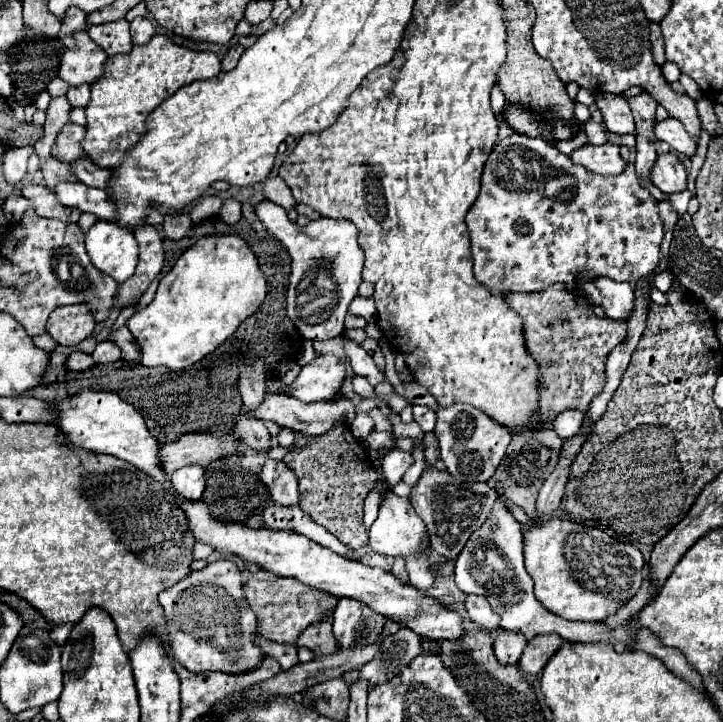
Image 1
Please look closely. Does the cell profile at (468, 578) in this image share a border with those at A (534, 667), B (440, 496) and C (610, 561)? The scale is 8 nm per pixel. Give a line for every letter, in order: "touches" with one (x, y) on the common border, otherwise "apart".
A: touches (547, 633)
B: touches (476, 528)
C: touches (538, 599)

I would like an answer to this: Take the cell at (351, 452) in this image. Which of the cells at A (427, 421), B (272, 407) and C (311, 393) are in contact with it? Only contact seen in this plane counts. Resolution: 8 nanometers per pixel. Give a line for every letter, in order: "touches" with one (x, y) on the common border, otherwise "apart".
A: apart
B: touches (322, 433)
C: apart

